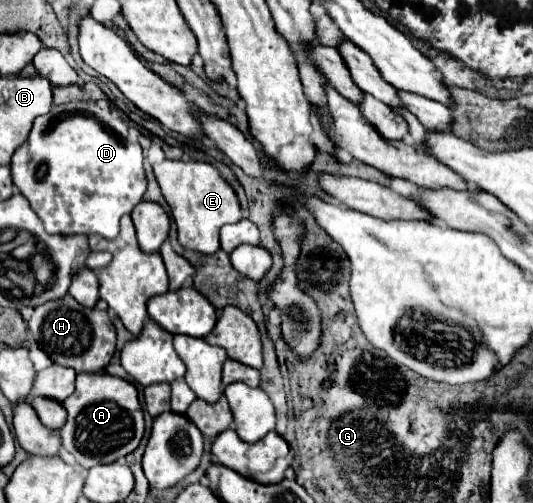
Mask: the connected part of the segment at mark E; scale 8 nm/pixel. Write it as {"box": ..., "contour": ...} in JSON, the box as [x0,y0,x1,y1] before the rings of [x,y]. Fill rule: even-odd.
{"box":[154,160,240,254],"contour":[[[164,160],[154,164],[154,176],[170,206],[172,218],[178,226],[178,242],[184,248],[212,254],[220,250],[218,232],[224,224],[240,220],[240,202],[230,182],[208,162]]]}

